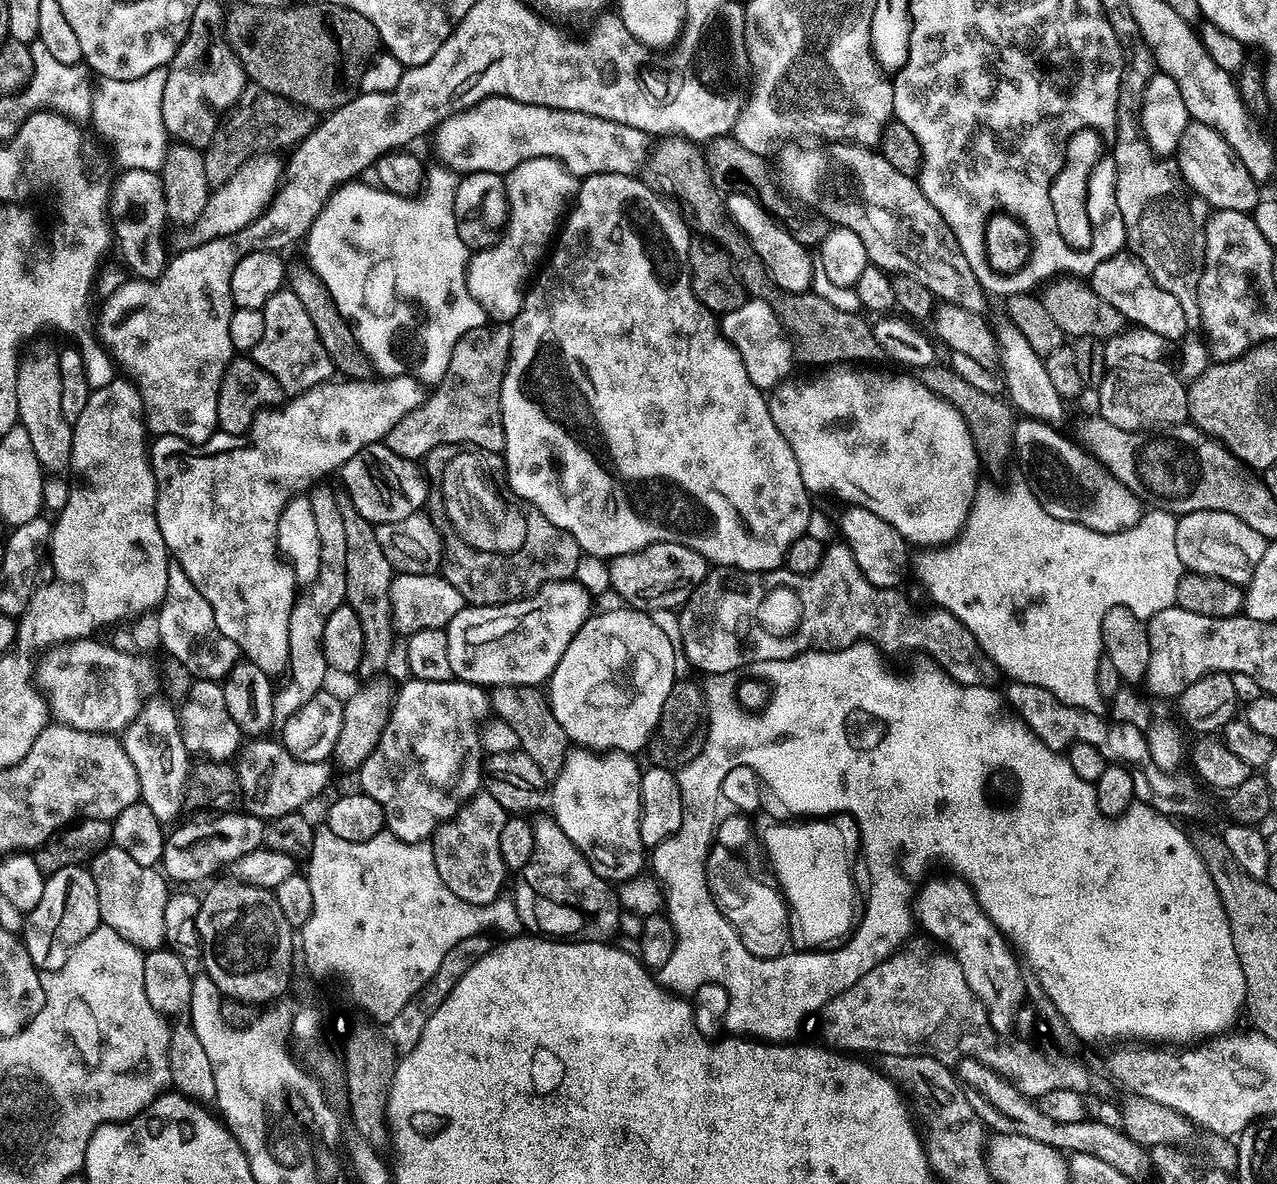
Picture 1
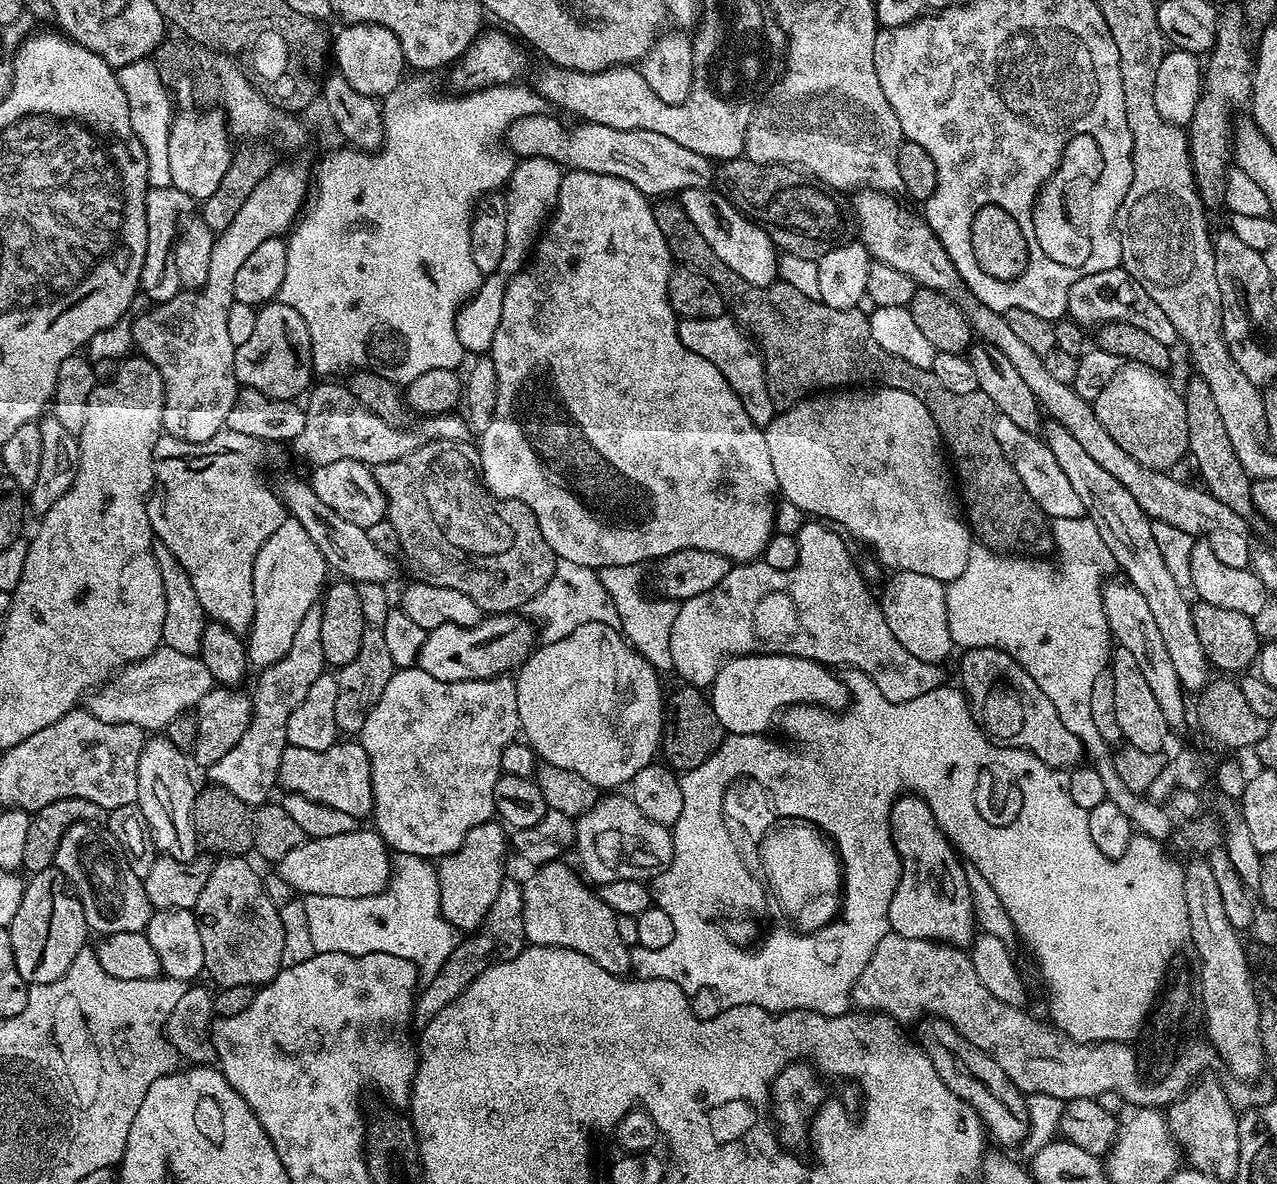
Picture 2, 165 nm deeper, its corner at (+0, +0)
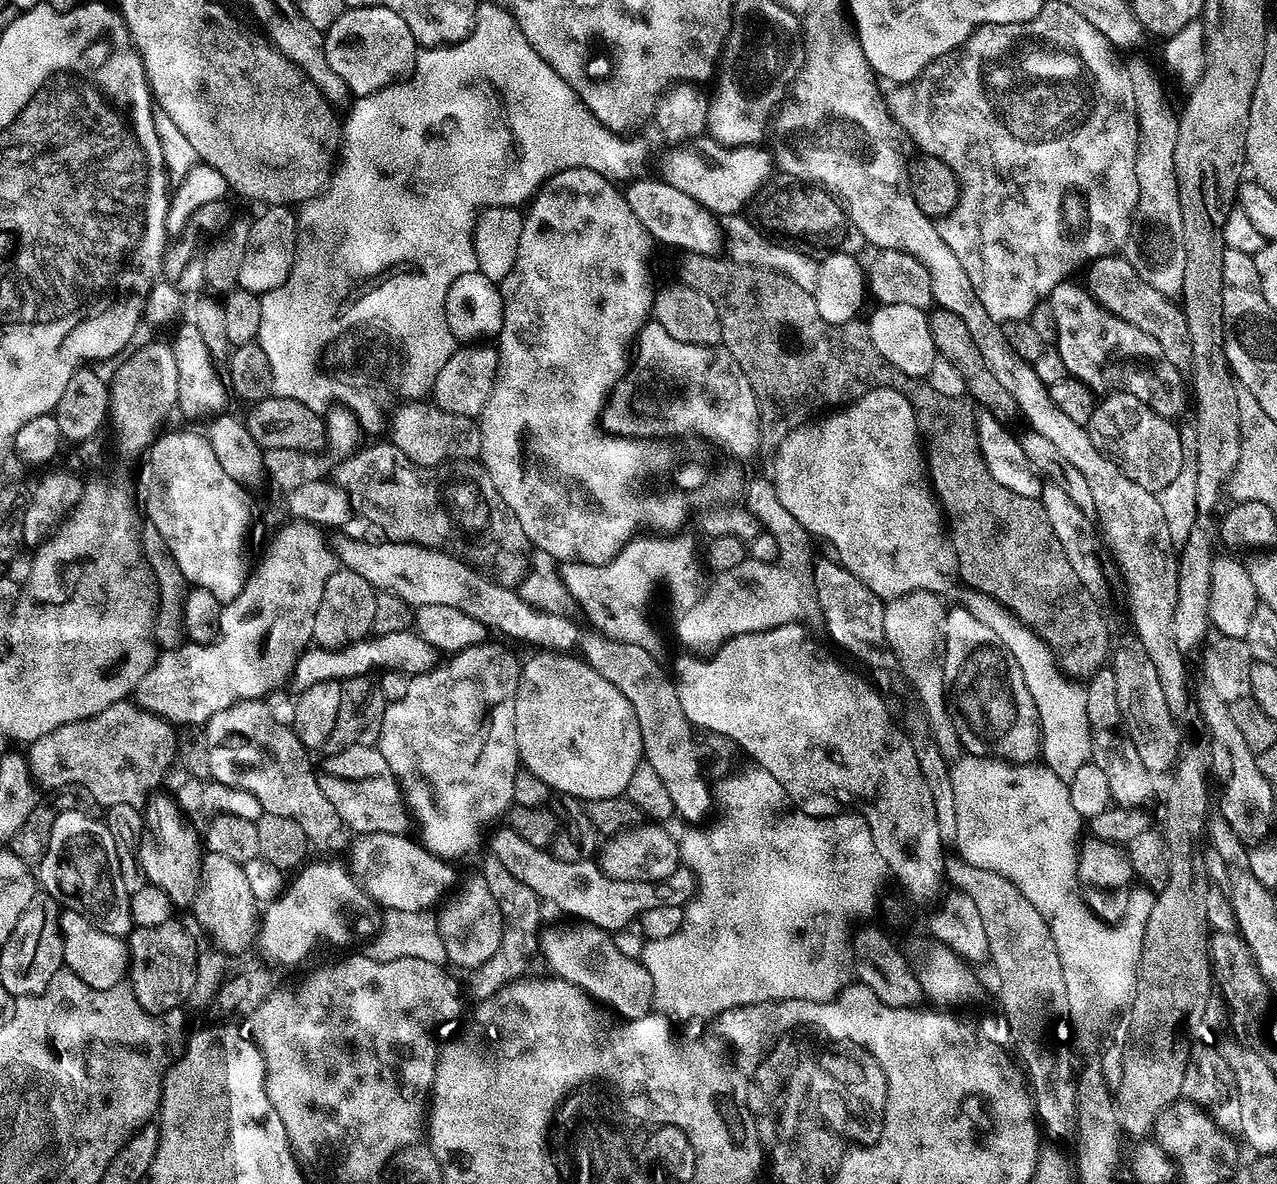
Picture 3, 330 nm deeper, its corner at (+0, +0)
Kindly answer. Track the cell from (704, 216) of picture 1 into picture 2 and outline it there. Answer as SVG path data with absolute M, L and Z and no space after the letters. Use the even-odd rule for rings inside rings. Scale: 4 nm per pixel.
M668 202L657 203L652 213L658 222L658 230L662 230L662 238L666 238L666 246L670 246L673 261L677 265L702 273L706 278L710 278L710 282L714 282L714 286L724 297L732 319L752 337L763 355L766 390L775 408L793 408L800 400L807 400L813 394L820 394L825 390L840 390L845 386L879 386L906 390L906 394L914 394L914 398L918 398L918 402L922 402L922 406L930 410L930 418L934 418L934 426L938 426L947 459L958 481L958 496L966 509L966 519L975 539L983 547L1005 554L1048 554L1053 551L1049 521L1043 510L1036 505L1036 500L1030 498L1026 486L1022 486L1018 474L1012 469L1012 463L1002 454L998 438L994 438L994 422L998 413L994 402L990 402L986 394L979 391L974 394L953 394L952 391L946 390L946 386L942 386L942 382L938 382L931 368L914 366L911 362L902 362L902 358L894 358L894 354L886 354L886 350L878 346L874 334L870 334L869 313L860 312L859 307L834 310L821 304L819 300L806 298L801 291L794 290L783 282L773 284L771 288L759 288L746 282L746 278L738 278L738 274L734 274L734 270L730 270L730 266L726 266L726 262L722 262L722 258L718 258L714 250L710 250L710 242L706 242L706 238L702 238L702 234L694 230L690 218L686 218L679 203L664 203Z

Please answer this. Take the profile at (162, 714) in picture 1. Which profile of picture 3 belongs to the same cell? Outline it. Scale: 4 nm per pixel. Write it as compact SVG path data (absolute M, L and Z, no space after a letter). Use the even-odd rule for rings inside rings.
M153 795L146 806L146 824L151 835L153 832L157 842L164 848L141 847L138 853L140 871L143 879L151 887L160 889L171 903L173 900L176 904L187 905L196 896L196 883L200 880L202 848L197 837L195 840L193 834L189 832L189 825L178 809L175 799L171 795L160 795Z

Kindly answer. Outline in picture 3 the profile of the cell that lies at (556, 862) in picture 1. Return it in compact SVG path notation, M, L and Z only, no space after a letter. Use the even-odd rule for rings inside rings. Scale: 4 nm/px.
M589 924L580 927L578 932L554 928L541 935L538 946L542 952L544 950L544 956L553 971L551 973L579 987L595 1003L612 1008L625 1021L651 1015L655 1007L653 978L644 964L619 953L609 933Z

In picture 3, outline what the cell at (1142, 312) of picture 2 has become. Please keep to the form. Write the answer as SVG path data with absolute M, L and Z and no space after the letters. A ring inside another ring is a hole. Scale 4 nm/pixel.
M1061 282L1055 284L1046 297L1052 311L1056 336L1054 348L1058 355L1058 363L1073 380L1079 380L1089 389L1095 390L1104 380L1104 367L1115 360L1156 360L1162 357L1162 346L1158 346L1158 338L1150 338L1150 334L1142 334L1136 326L1111 316L1100 307L1083 287Z

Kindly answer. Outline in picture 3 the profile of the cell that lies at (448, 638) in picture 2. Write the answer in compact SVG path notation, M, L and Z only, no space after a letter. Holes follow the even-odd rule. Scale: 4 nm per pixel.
M414 630L399 632L398 634L372 634L367 640L359 640L345 648L309 647L296 660L290 675L290 685L293 693L299 694L310 690L310 686L318 686L318 682L327 680L346 681L355 676L368 676L379 668L397 668L407 674L429 672L438 663L438 653Z

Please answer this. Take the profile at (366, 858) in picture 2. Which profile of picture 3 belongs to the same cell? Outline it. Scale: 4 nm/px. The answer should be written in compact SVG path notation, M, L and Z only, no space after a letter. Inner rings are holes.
M377 832L361 835L356 844L355 871L368 897L381 909L427 913L447 894L448 887L456 880L456 872L449 861L429 852L423 843L415 844L410 837Z

